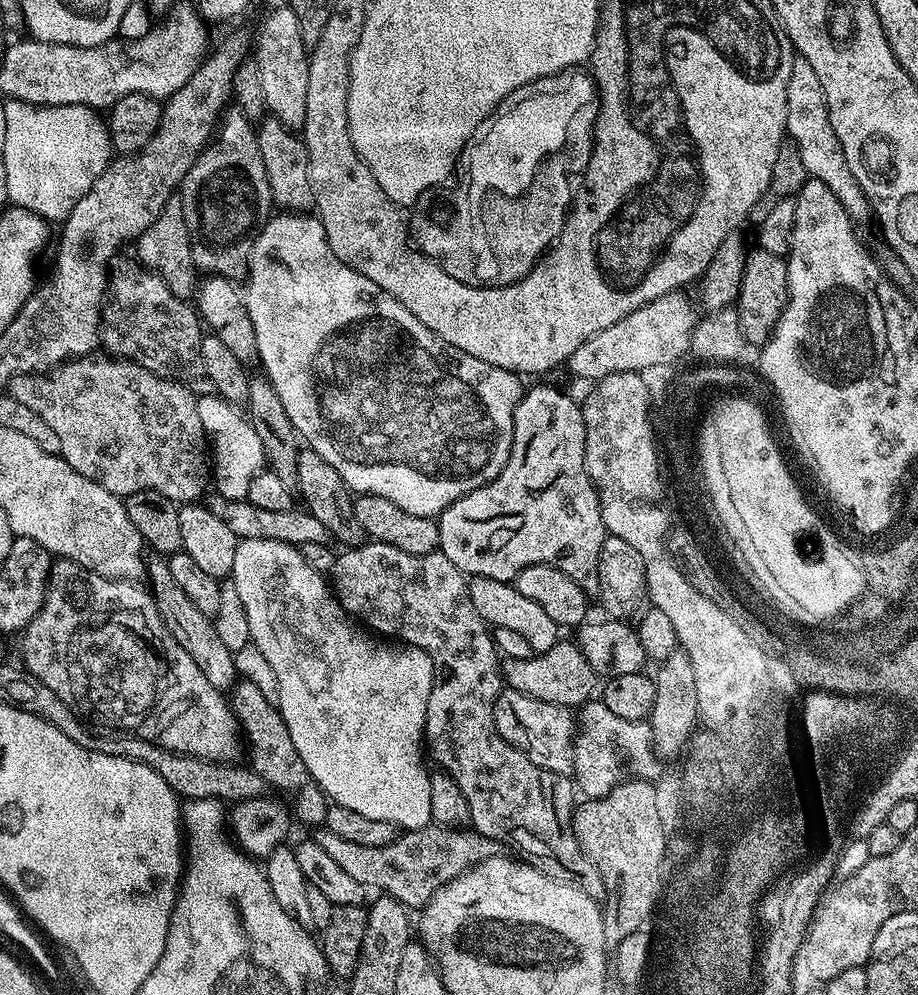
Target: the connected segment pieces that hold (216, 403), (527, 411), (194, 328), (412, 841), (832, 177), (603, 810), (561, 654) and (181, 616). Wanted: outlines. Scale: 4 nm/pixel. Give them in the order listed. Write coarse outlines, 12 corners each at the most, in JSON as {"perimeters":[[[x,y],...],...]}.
{"perimeters":[[[201,395],[215,495],[247,500],[266,468],[262,438],[237,405]],[[548,384],[506,464],[440,513],[468,578],[526,566],[600,591],[583,407]],[[139,259],[110,268],[100,344],[203,381],[202,328]],[[437,824],[358,846],[314,839],[346,874],[409,910],[502,846]],[[793,55],[786,126],[809,177],[869,219],[814,66]],[[644,778],[572,814],[602,878],[609,946],[662,892],[664,820]],[[571,639],[505,659],[507,687],[573,710],[598,674]],[[165,557],[146,580],[174,642],[221,690],[238,679],[215,623],[186,598]]]}

